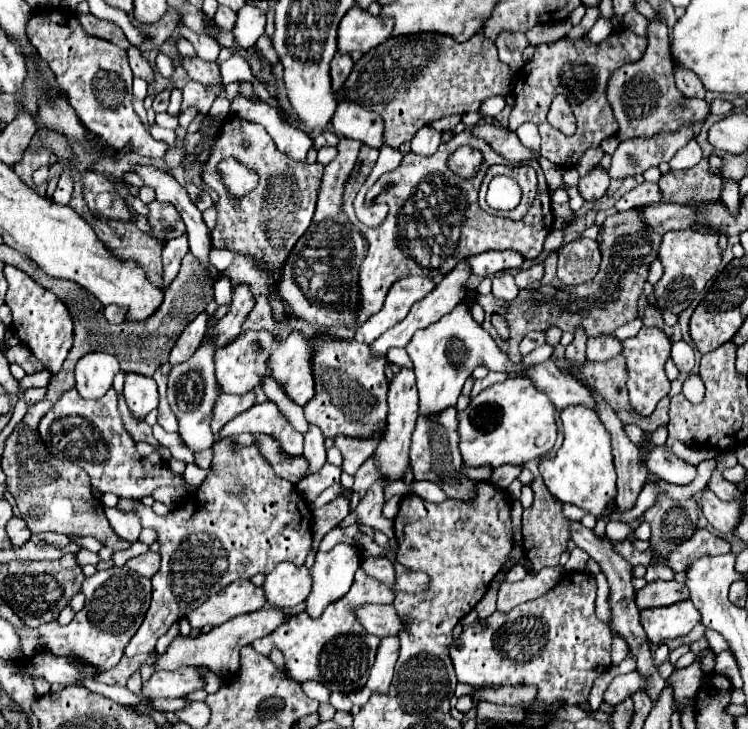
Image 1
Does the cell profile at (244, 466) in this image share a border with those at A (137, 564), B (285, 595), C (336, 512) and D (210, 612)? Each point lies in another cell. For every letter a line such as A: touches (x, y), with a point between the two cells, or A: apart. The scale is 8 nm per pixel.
A: touches (159, 565)
B: touches (282, 562)
C: touches (311, 533)
D: touches (214, 594)

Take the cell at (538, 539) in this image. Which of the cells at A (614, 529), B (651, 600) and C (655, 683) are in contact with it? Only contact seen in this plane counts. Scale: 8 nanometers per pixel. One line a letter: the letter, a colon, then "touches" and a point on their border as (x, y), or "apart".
A: apart
B: apart
C: touches (570, 529)

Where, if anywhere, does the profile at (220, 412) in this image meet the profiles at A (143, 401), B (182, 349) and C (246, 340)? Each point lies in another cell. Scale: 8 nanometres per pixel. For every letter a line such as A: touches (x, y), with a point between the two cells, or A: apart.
A: apart
B: apart
C: touches (235, 393)

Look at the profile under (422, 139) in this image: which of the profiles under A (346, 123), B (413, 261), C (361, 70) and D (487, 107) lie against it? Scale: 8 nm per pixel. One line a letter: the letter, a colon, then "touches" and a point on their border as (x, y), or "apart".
A: apart
B: touches (427, 155)
C: touches (417, 131)
D: apart

